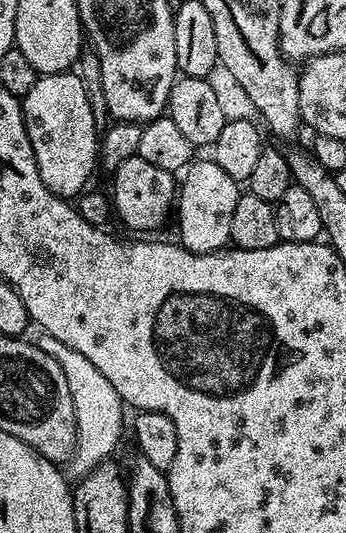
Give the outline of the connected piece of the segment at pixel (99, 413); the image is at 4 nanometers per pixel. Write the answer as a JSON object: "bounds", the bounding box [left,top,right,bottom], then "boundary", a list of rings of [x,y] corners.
{"bounds":[35,332,127,478],"boundary":[[[41,332],[38,337],[35,340],[37,347],[43,350],[43,354],[51,354],[51,358],[59,362],[59,370],[63,370],[63,378],[67,378],[67,390],[71,390],[71,402],[75,406],[77,441],[73,457],[69,459],[67,465],[67,472],[70,477],[80,478],[112,457],[109,455],[116,450],[117,443],[121,440],[121,431],[124,428],[126,431],[127,428],[127,416],[125,420],[127,408],[115,386],[107,382],[107,377],[99,371],[99,366],[95,366],[95,362],[83,358],[79,350],[71,350],[71,346],[59,342],[59,338],[51,334]]]}

